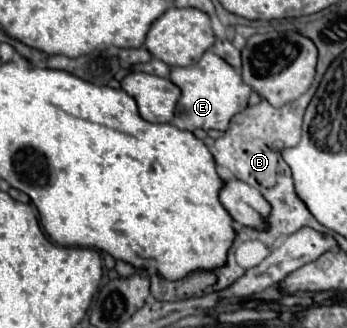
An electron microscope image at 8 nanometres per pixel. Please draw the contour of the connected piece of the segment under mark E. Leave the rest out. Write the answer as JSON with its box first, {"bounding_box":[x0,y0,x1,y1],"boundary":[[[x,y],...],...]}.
{"bounding_box":[170,50,252,130],"boundary":[[[210,50],[194,66],[172,68],[170,80],[182,90],[172,120],[172,124],[180,130],[228,130],[230,118],[248,106],[248,98],[252,94],[252,88],[244,84],[238,70],[234,70],[228,62],[222,62],[222,58]]]}

